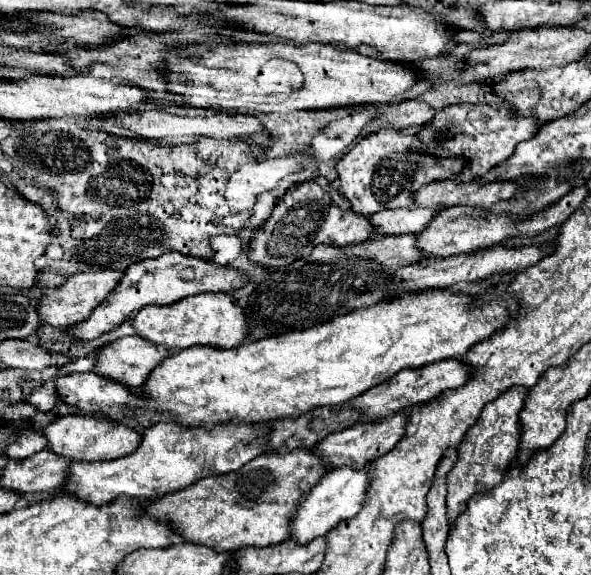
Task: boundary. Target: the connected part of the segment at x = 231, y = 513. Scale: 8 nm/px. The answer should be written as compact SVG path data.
M311 447L297 449L297 453L263 453L233 473L205 477L205 481L197 481L187 489L167 493L153 501L147 511L157 519L173 523L187 541L213 547L215 551L237 551L247 545L267 547L289 537L289 525L301 497L325 473L327 465Z

